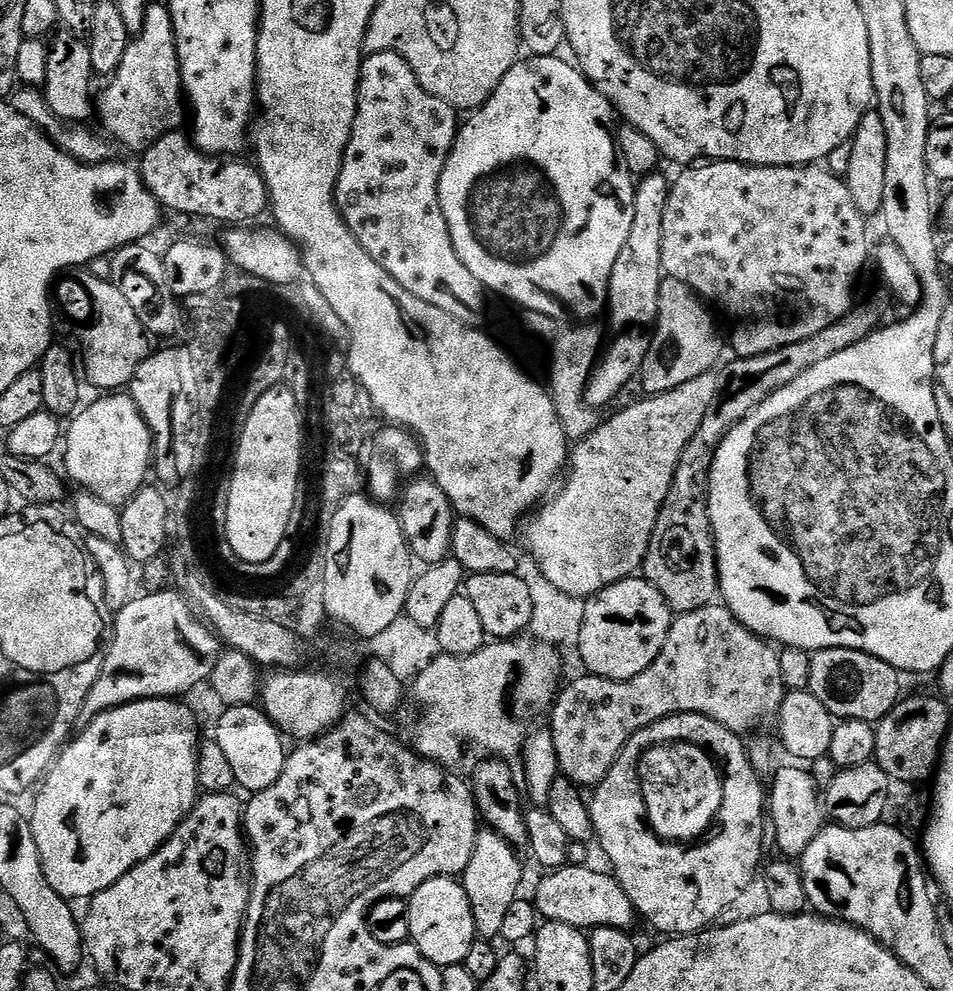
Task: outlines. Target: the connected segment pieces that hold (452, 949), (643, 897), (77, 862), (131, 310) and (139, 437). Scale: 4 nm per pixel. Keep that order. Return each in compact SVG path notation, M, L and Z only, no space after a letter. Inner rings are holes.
M450 876L430 878L407 901L411 943L441 970L452 964L463 964L470 954L470 946L478 939L474 914L470 914L470 898L466 898L463 883Z
M679 712L667 716L638 730L638 734L634 734L634 738L626 742L622 754L618 754L614 766L610 766L606 778L602 778L602 782L591 789L588 809L594 822L595 839L600 840L605 858L612 863L611 871L637 913L648 919L650 927L665 932L665 937L668 938L691 938L695 932L705 931L709 926L715 925L718 914L758 876L758 869L762 864L763 820L766 817L766 784L760 780L763 780L761 773L757 772L748 757L747 743L737 733L714 722L714 718L706 718L702 714ZM677 741L703 748L705 752L718 758L718 767L724 782L724 829L713 840L705 839L691 846L665 843L655 835L649 827L646 802L639 782L639 760L643 753L656 745L675 744Z
M176 698L135 700L129 704L106 710L87 721L83 726L84 729L82 729L83 727L79 729L80 737L78 737L78 732L75 739L64 745L60 755L56 758L56 763L45 775L35 793L35 795L37 794L36 805L33 806L32 812L30 811L34 842L38 842L38 854L42 858L42 870L46 874L46 882L50 882L50 886L54 886L54 890L58 890L58 894L69 902L91 900L99 892L105 892L107 888L114 886L114 882L118 882L118 878L122 878L127 872L134 870L134 866L138 866L138 862L146 862L146 858L150 858L150 854L158 851L171 838L177 826L184 821L184 817L189 816L192 812L198 799L198 745L201 743L202 735L200 736L199 730L196 729L196 720L184 702Z
M88 273L88 288L92 288L92 296L100 300L100 308L104 308L104 324L95 331L83 329L84 360L82 356L82 372L96 388L100 390L124 390L131 385L135 372L150 355L148 336L144 333L145 321L137 314L132 301L123 287L117 286L112 280L94 278Z
M104 394L101 400L96 400L93 404L85 403L83 407L79 409L71 417L70 423L72 425L67 425L66 428L66 439L63 441L62 448L64 452L64 464L68 467L68 472L72 475L72 480L78 485L83 491L91 492L92 494L96 495L104 502L108 502L115 506L123 506L128 503L130 498L134 498L134 494L138 494L141 488L145 487L146 481L144 480L147 476L150 476L150 469L153 467L154 464L154 447L153 447L153 433L151 429L148 427L147 421L144 420L143 414L140 413L138 406L132 400L131 395L128 394Z

